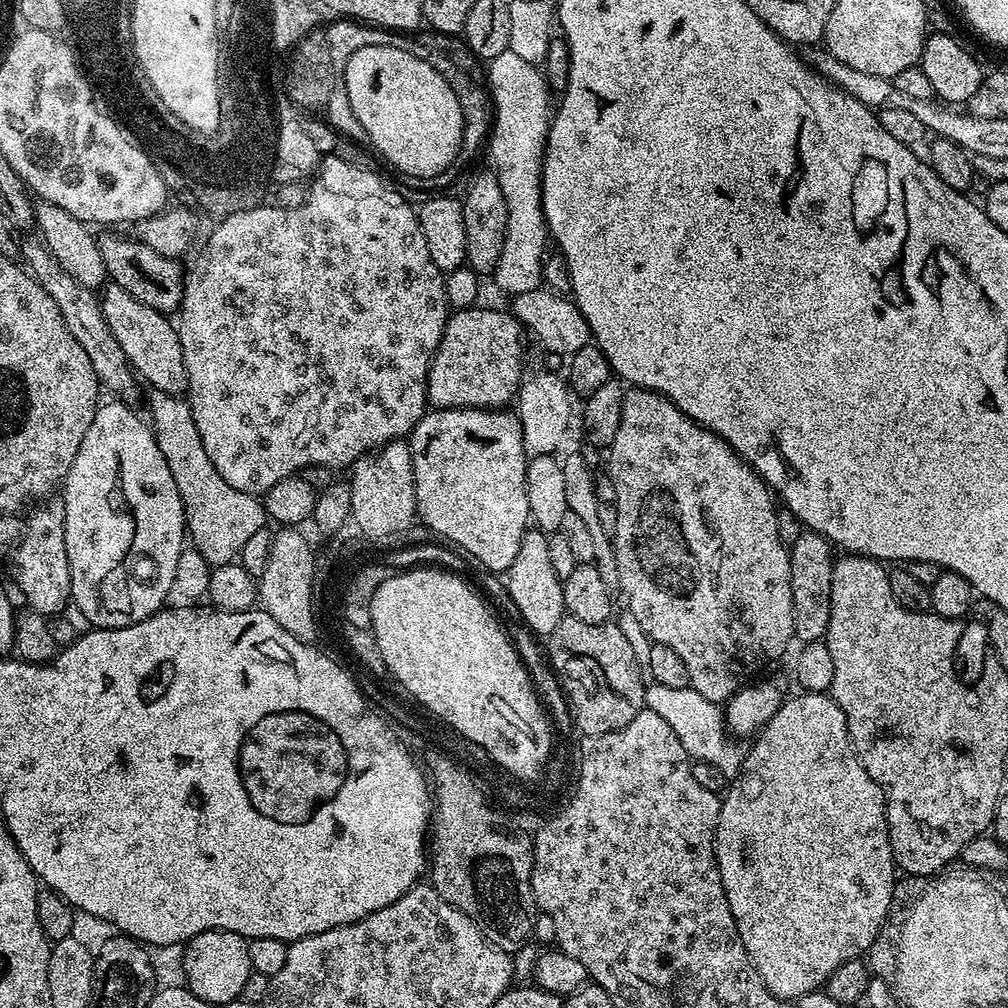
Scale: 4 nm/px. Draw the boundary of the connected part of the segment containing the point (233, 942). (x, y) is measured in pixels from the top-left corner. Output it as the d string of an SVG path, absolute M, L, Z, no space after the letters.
M212 928L209 932L192 937L183 945L183 949L188 991L218 1006L226 1006L232 1000L243 997L246 978L250 978L253 972L248 953L248 940L245 937Z

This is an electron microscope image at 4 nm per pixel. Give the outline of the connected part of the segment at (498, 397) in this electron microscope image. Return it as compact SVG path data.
M495 307L458 308L449 315L440 344L428 367L428 404L437 408L495 408L517 395L522 383L520 371L524 368L524 348L520 345L522 325L507 311L496 312Z

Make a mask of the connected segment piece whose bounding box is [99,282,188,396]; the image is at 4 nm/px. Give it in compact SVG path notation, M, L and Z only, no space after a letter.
M111 282L103 285L99 293L100 309L106 318L106 326L110 326L114 338L122 346L132 371L141 381L149 385L149 389L165 392L171 396L180 396L188 390L188 367L182 354L182 342L177 325L172 324L165 313L146 306L146 302L138 302L134 294L122 290L122 286Z

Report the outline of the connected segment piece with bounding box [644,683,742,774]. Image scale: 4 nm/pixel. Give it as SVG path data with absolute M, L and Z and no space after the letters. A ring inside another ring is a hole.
M649 683L644 690L644 702L647 708L662 714L666 722L670 722L670 730L678 734L678 742L688 752L693 761L705 760L724 772L735 774L740 771L742 763L742 748L731 740L729 729L726 727L726 716L721 705L702 698L691 686L682 690L673 690L667 686Z

